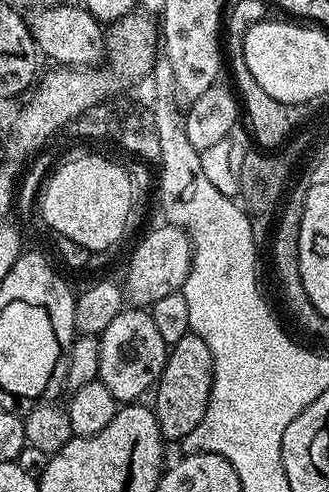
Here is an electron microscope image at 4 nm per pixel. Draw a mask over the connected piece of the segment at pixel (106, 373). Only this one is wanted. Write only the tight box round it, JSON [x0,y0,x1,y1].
[98,307,169,403]

